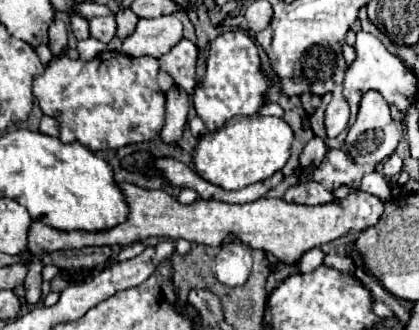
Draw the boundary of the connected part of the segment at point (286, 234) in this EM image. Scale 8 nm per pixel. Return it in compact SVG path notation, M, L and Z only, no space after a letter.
M121 182L119 184L125 202L129 206L127 220L109 228L99 230L97 234L85 234L83 230L53 230L51 226L45 226L43 222L33 220L29 226L29 242L27 250L31 252L29 274L25 278L25 304L35 306L41 300L41 258L55 250L71 250L71 248L85 248L85 246L129 246L133 242L145 242L147 238L171 238L179 240L185 238L191 244L205 244L205 246L219 246L227 236L237 236L243 244L271 252L279 262L285 264L297 264L299 258L311 250L319 248L335 238L341 238L349 234L351 230L361 232L369 226L375 226L383 212L383 202L371 194L355 192L347 198L339 200L339 204L321 204L321 206L301 206L291 204L281 198L259 198L249 204L225 204L217 200L195 200L191 206L179 204L175 198L171 198L163 190L143 190L139 186Z

